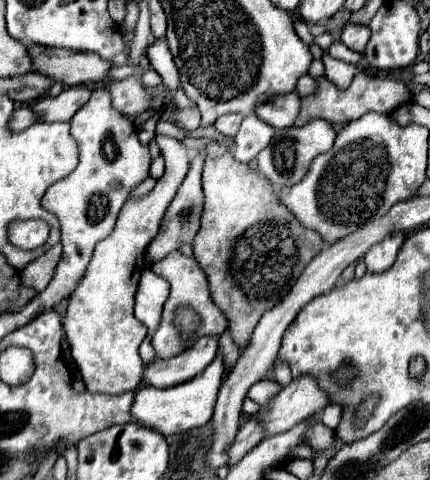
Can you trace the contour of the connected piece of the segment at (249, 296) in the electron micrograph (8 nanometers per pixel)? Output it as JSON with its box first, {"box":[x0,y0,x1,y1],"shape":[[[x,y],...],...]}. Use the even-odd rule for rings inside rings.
{"box":[194,141,324,349],"shape":[[[212,141],[206,145],[202,187],[206,203],[202,225],[194,239],[194,257],[206,271],[212,299],[224,311],[234,343],[244,349],[248,347],[250,335],[264,311],[272,309],[280,299],[284,299],[284,295],[288,295],[292,283],[296,283],[304,267],[322,251],[324,241],[316,231],[308,231],[306,227],[302,227],[292,211],[288,211],[288,207],[284,207],[276,199],[276,189],[272,187],[272,183],[268,183],[258,171],[236,161],[232,151],[224,143]]]}

